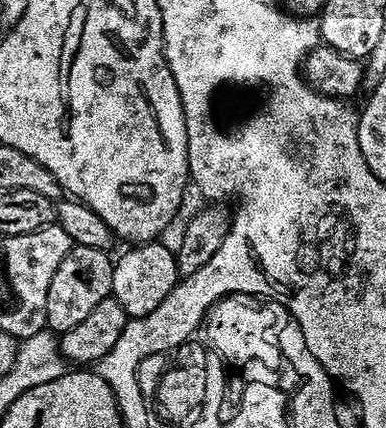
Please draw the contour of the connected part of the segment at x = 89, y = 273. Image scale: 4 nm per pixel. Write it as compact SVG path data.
M74 246L59 262L59 270L55 270L55 278L51 278L51 286L47 286L47 310L45 323L54 333L60 334L71 330L78 322L83 322L103 298L111 295L111 274L113 260L109 252L95 250L91 246Z

